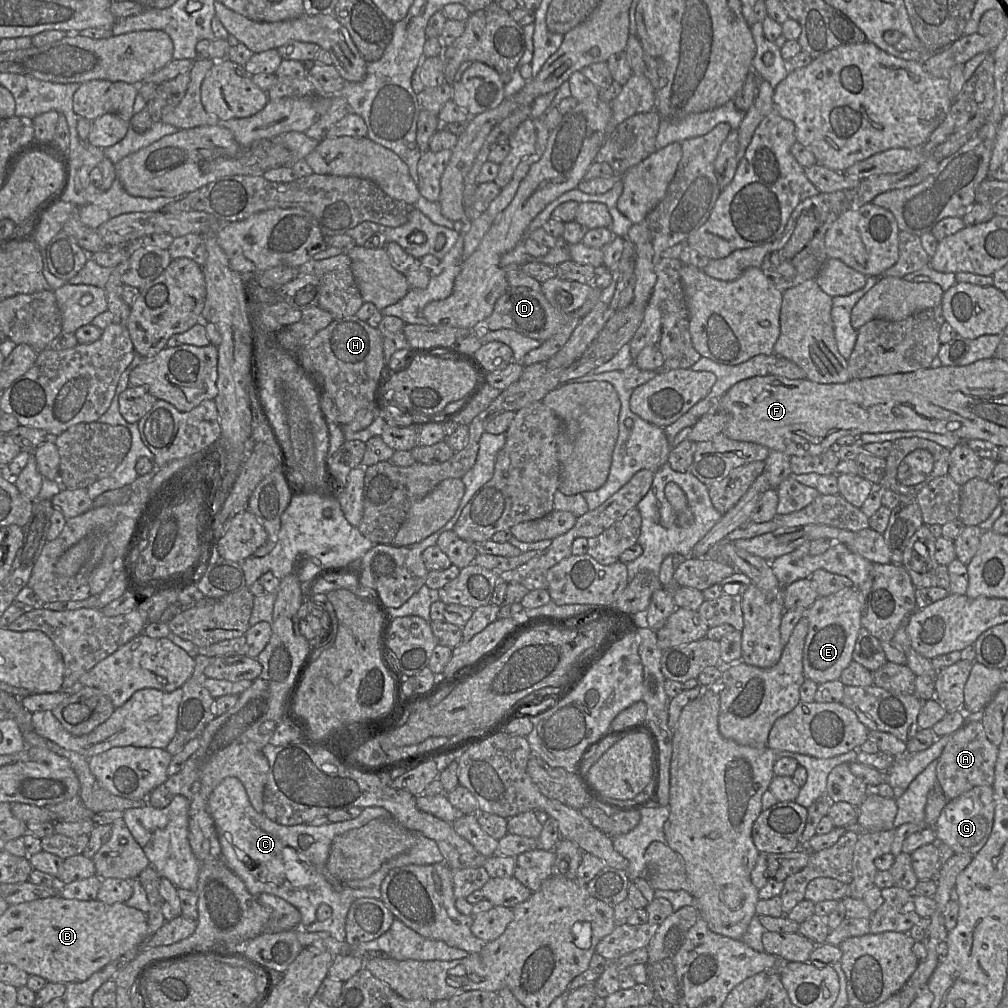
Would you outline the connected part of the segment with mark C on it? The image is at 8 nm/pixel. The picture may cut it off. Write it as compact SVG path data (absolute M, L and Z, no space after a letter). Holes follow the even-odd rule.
M227 777L210 794L208 810L218 834L222 858L227 867L243 881L248 892L254 897L261 893L267 893L284 899L299 910L301 925L305 928L305 931L327 932L340 942L345 941L346 938L346 917L351 904L360 898L381 899L381 883L391 870L409 864L431 865L444 862L444 857L434 840L418 831L412 831L414 833L414 846L385 862L369 877L361 880L341 880L331 875L326 870L326 863L334 838L349 830L359 828L374 819L393 820L391 814L382 807L363 808L362 813L357 818L342 822L330 822L320 826L310 824L285 826L270 820L264 813L257 812L251 805L242 782L236 777ZM321 904L327 904L332 909L332 915L324 921L318 921L316 917L317 909Z

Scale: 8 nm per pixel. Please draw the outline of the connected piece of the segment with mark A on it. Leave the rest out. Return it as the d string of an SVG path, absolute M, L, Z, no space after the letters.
M967 719L960 729L951 734L937 760L937 781L946 798L951 800L977 786L993 786L997 757L998 747L988 739L982 723Z

